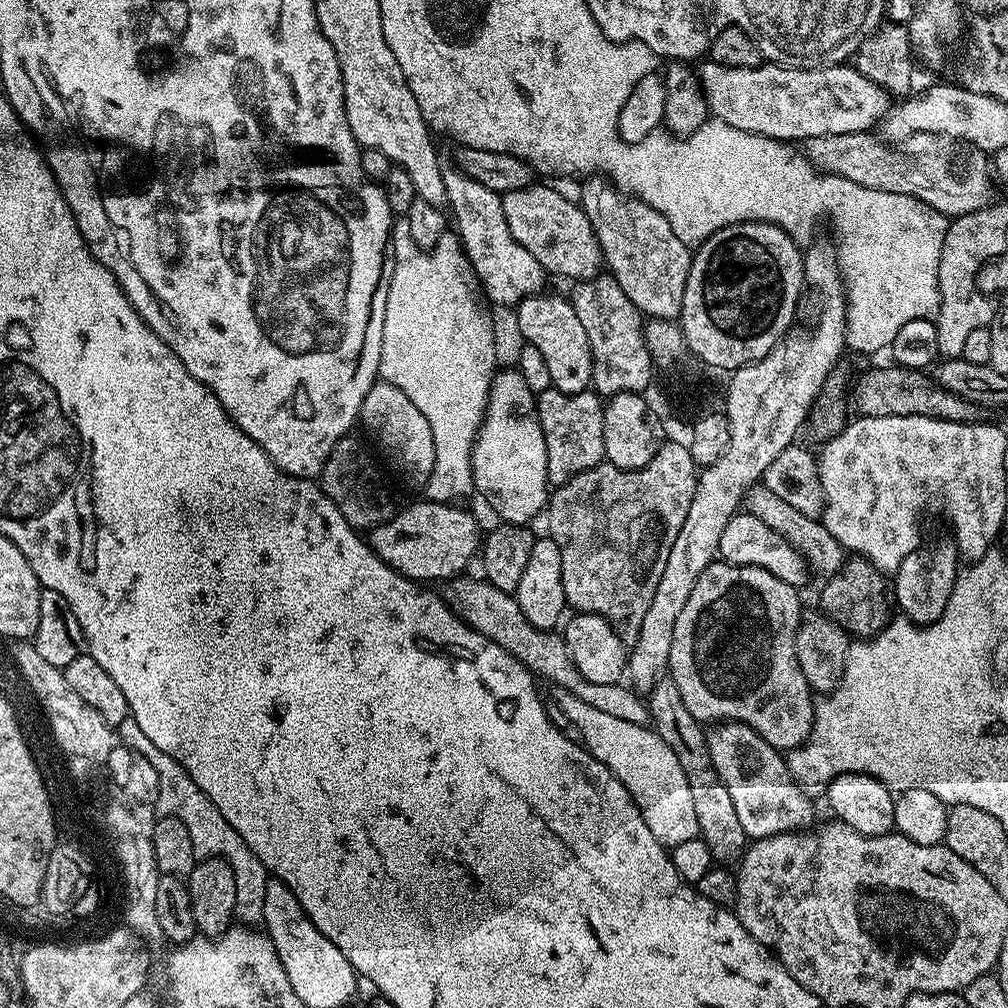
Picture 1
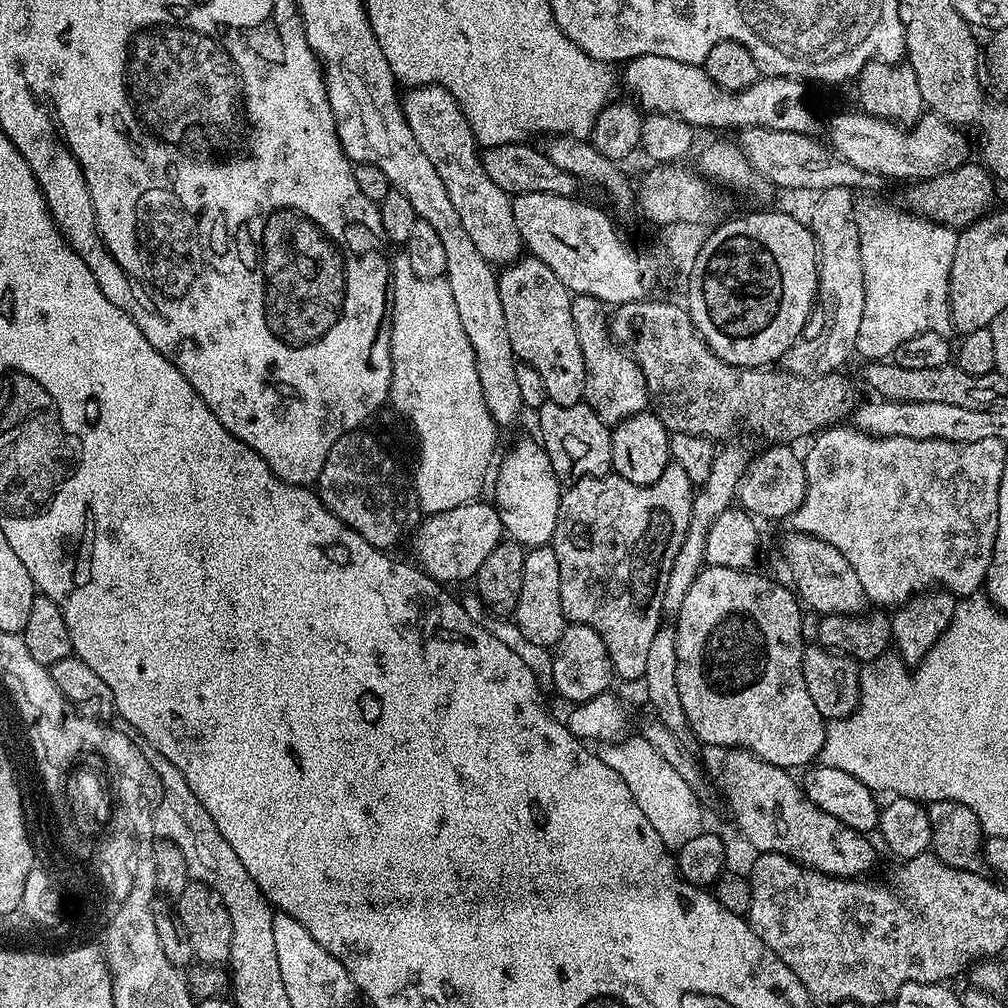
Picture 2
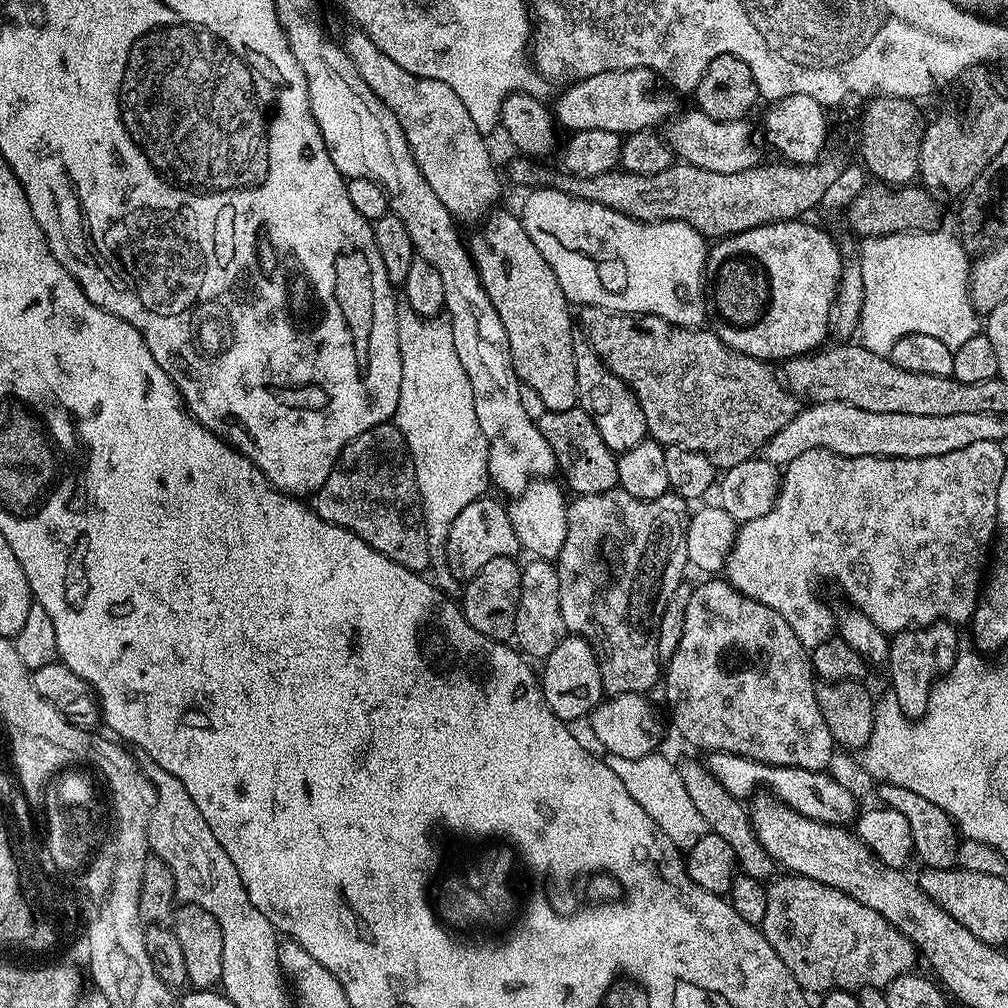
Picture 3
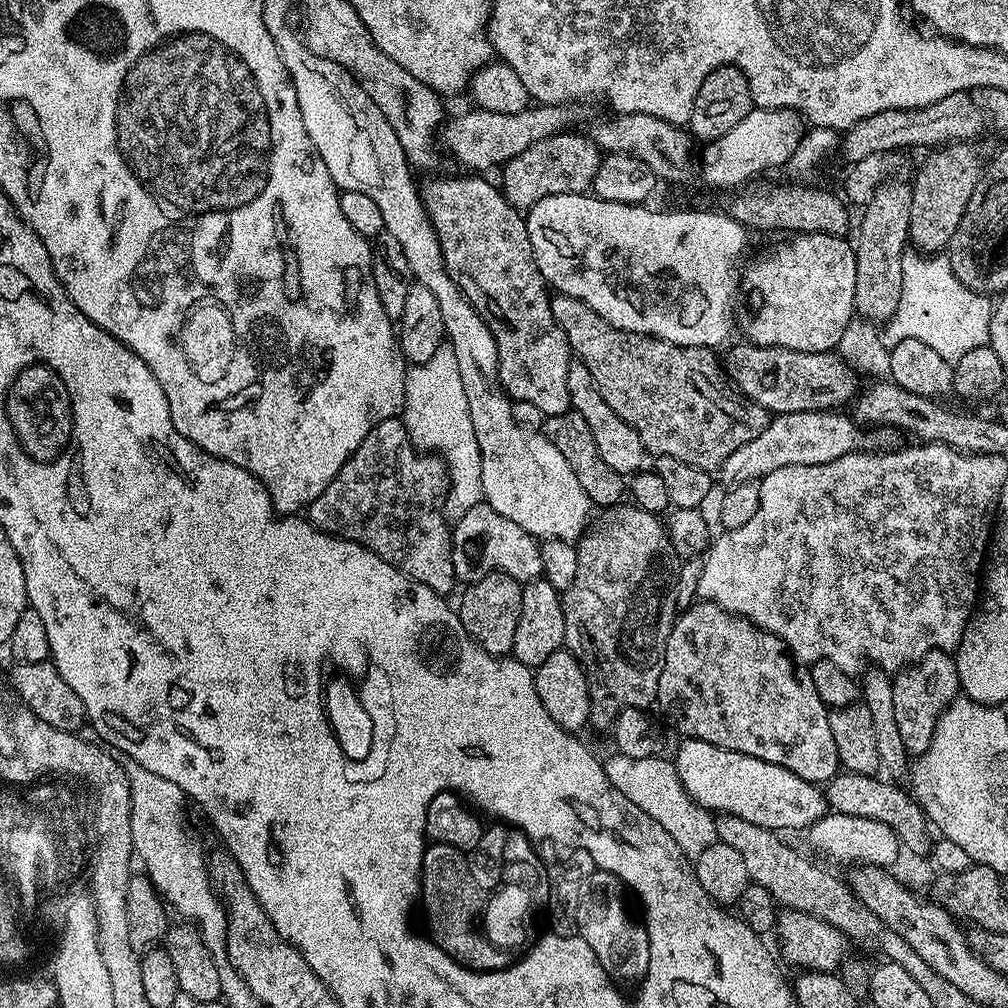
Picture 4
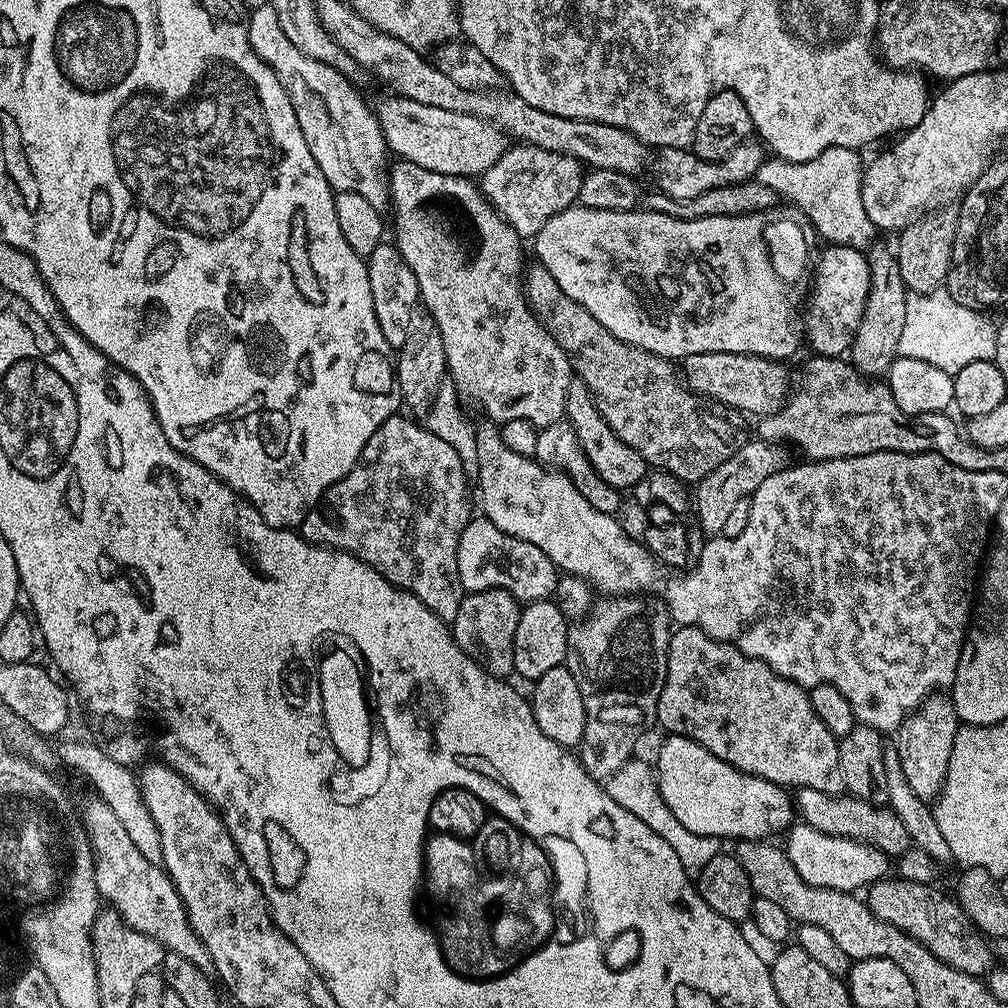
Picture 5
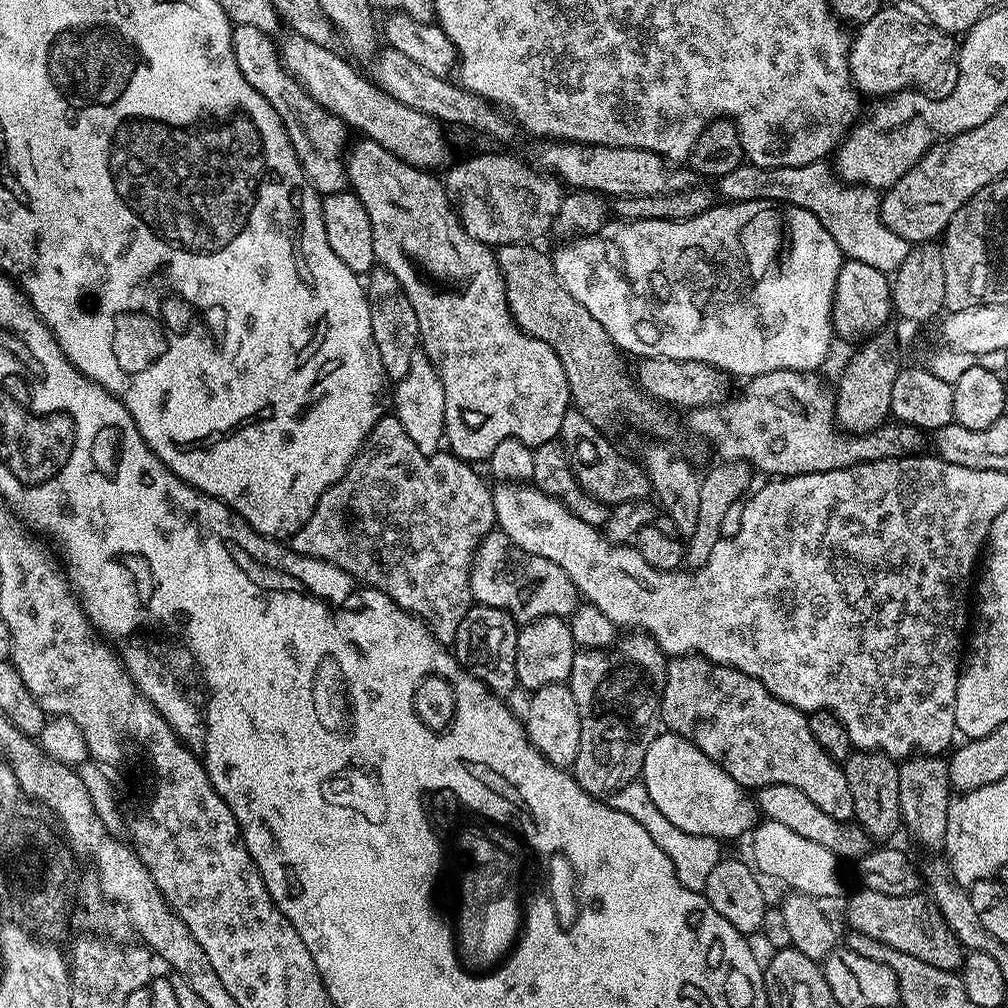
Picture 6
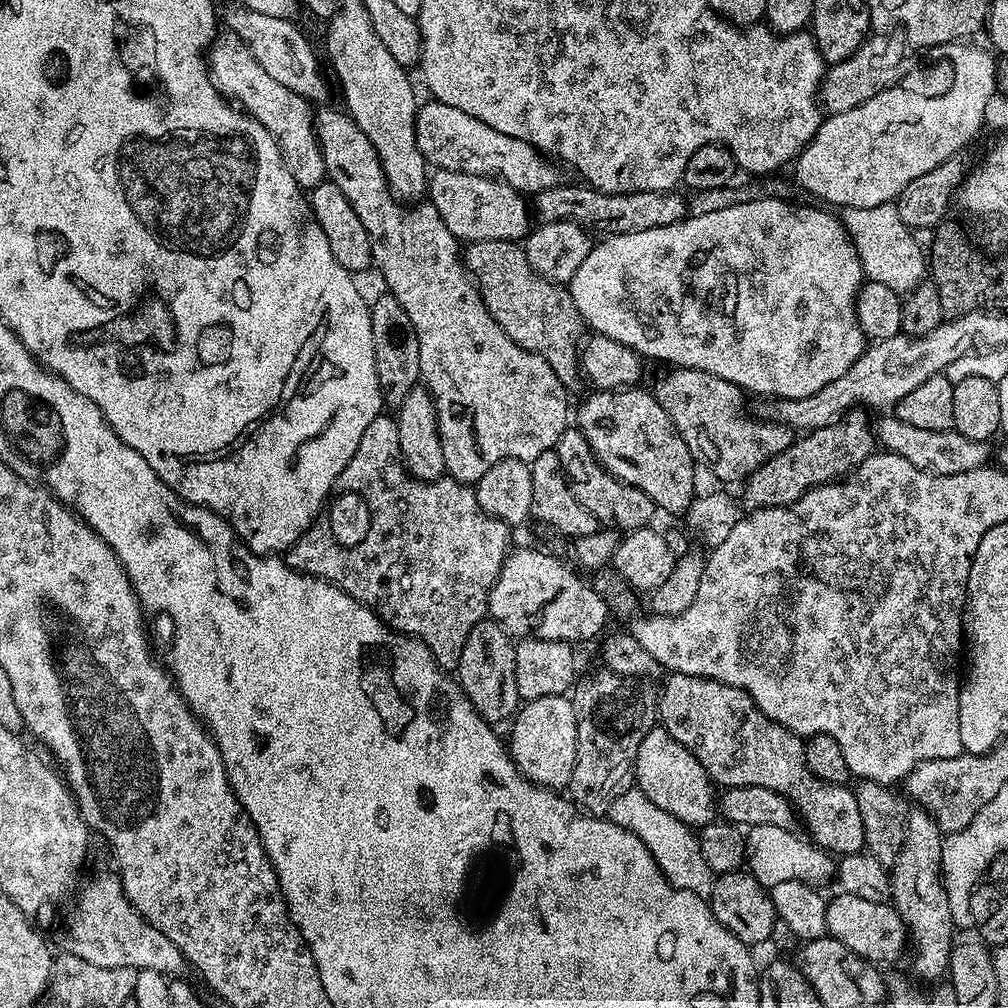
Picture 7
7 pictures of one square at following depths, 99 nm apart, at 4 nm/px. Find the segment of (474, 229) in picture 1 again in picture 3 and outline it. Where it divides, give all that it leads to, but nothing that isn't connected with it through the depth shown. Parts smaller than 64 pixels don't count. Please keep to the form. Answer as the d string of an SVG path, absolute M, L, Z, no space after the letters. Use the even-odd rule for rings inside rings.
M351 31L342 37L346 54L354 62L362 82L366 82L388 107L390 114L398 118L398 126L402 126L402 134L406 134L406 142L414 154L414 162L418 162L422 178L430 182L430 190L438 194L442 206L446 206L457 221L483 221L497 207L500 176L496 173L492 152L484 141L485 133L474 126L474 118L470 118L470 110L462 106L462 98L458 98L446 82L402 70L398 62L390 62L390 58L386 58L386 54L370 42L365 32Z

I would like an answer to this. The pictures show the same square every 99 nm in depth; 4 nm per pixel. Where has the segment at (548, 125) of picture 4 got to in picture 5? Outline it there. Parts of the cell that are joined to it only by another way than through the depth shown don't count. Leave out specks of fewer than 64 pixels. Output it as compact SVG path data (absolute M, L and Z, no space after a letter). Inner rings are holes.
M388 94L385 100L374 104L374 111L393 157L409 160L414 166L423 166L438 174L479 178L510 147L510 137L497 124L470 113L424 106L399 94Z

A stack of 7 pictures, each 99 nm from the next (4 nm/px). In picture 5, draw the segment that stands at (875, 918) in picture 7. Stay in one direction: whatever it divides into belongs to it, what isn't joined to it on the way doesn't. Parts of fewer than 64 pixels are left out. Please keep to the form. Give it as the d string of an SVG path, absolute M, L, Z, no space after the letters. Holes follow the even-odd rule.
M885 878L868 885L866 903L878 920L902 930L910 938L926 946L926 950L930 950L934 958L946 962L946 966L962 974L987 977L998 964L993 945L973 927L955 899L938 889L939 887L922 882Z

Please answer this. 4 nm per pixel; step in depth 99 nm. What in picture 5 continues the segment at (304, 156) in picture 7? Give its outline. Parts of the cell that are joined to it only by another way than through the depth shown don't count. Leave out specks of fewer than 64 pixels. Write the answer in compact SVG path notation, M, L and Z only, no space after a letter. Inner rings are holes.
M268 3L252 8L250 14L252 17L246 20L250 46L256 57L264 64L269 64L274 70L274 74L280 79L280 85L290 98L290 106L294 106L298 126L302 126L302 138L306 138L306 146L310 146L310 154L314 154L314 162L318 162L318 170L322 170L328 185L336 192L362 194L362 198L366 198L366 202L370 202L370 206L381 210L387 209L390 197L386 165L389 163L390 153L386 138L380 129L380 123L376 120L375 111L356 93L355 88L357 87L347 76L343 76L326 62L306 58L306 54L302 54L302 50L298 50L298 46L294 46L294 42L290 42L290 38L286 38L285 31L278 23L278 14L274 14L274 10Z

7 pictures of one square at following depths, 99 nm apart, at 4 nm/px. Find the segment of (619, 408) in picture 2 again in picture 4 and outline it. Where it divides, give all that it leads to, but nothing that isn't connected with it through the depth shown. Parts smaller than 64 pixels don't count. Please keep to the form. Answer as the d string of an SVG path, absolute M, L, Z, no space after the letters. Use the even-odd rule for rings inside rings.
M574 358L570 362L570 370L566 374L566 390L570 390L571 411L586 418L590 434L594 434L594 443L598 445L598 454L602 454L606 466L610 466L610 470L618 470L618 474L625 478L641 471L645 467L646 453L642 438L638 438L638 430L622 422L622 418L618 418L618 414L606 406L606 398L602 398L594 378L590 378L590 370L586 370L581 360Z

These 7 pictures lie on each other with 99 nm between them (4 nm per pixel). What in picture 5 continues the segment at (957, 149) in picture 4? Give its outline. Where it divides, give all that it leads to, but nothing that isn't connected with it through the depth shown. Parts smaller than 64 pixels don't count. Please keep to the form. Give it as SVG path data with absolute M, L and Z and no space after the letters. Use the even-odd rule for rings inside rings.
M945 206L925 212L919 220L899 231L900 241L894 244L894 251L898 270L902 270L902 282L909 293L935 292L947 281L948 271L952 268L956 218L957 213L951 207Z

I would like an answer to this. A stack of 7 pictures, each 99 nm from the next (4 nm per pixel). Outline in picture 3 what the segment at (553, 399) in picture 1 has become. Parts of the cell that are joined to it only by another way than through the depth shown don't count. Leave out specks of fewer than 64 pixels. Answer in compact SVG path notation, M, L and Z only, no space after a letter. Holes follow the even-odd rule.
M578 406L570 410L548 411L542 414L538 423L540 433L544 435L546 442L550 442L559 475L564 475L563 483L568 483L576 496L602 494L619 485L617 453L612 452L606 442L602 442L602 434L598 434L598 426L594 426L590 414L586 414Z

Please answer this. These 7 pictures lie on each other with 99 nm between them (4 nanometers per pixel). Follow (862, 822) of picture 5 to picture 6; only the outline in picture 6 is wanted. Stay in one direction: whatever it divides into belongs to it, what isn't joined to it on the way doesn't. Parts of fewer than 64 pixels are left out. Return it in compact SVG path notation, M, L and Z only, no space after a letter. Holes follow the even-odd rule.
M771 784L759 789L755 793L754 799L759 815L765 820L782 822L782 826L787 826L789 830L794 830L794 834L799 834L802 838L810 838L810 842L818 842L818 846L826 846L837 858L852 856L859 858L871 852L874 841L859 824L847 820L835 820L830 818L830 814L822 814L802 790L794 786L782 786L781 784Z

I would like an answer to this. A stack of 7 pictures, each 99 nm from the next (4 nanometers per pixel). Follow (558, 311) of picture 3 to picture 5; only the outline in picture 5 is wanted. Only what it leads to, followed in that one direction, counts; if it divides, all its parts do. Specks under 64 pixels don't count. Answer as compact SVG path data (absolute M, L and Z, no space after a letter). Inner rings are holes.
M397 159L391 165L388 172L388 195L390 197L390 224L396 227L394 243L397 250L406 260L406 266L414 272L414 278L418 278L418 290L420 291L420 304L434 318L438 326L438 334L442 336L442 350L446 350L446 362L448 363L447 375L450 383L460 393L465 401L477 400L484 407L484 412L489 421L503 422L522 418L530 422L538 430L550 426L554 422L565 419L564 407L566 406L566 394L570 382L574 378L572 363L566 358L562 346L554 342L554 338L540 324L540 320L532 313L528 299L524 297L524 277L526 275L526 263L524 264L524 248L522 238L496 213L489 204L483 192L467 176L451 176L450 174L438 174L434 170L426 170L423 166L414 166L414 162Z

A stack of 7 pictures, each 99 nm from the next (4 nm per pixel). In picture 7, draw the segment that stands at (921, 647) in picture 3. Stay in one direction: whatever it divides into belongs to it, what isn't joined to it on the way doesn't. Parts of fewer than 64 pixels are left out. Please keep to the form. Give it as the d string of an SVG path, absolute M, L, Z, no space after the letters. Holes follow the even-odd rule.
M919 806L913 807L913 809L908 812L908 817L906 818L902 850L898 854L895 864L890 869L892 877L892 898L890 903L896 909L896 913L902 918L904 925L908 927L910 956L912 952L912 968L916 971L917 976L915 976L915 979L917 981L932 980L928 982L936 982L939 981L936 980L939 976L941 979L947 973L948 959L954 947L954 939L952 940L954 925L950 918L950 906L946 902L944 881L940 878L940 864L946 859L942 854L944 836L934 822L932 815Z

